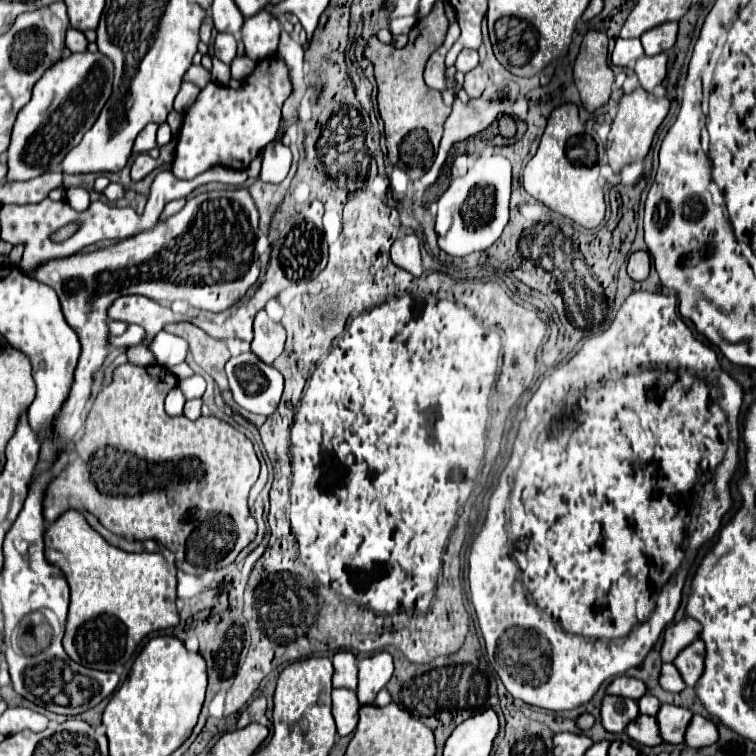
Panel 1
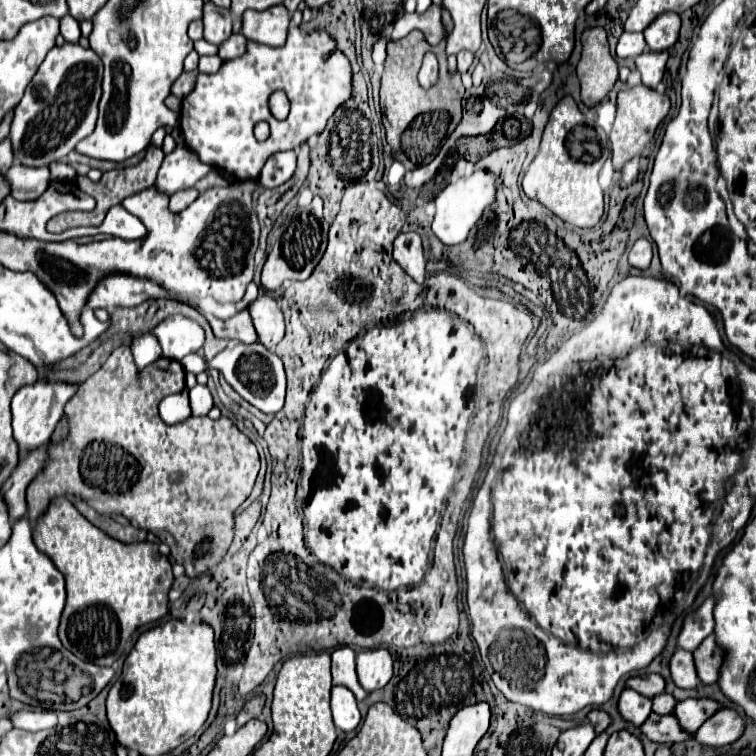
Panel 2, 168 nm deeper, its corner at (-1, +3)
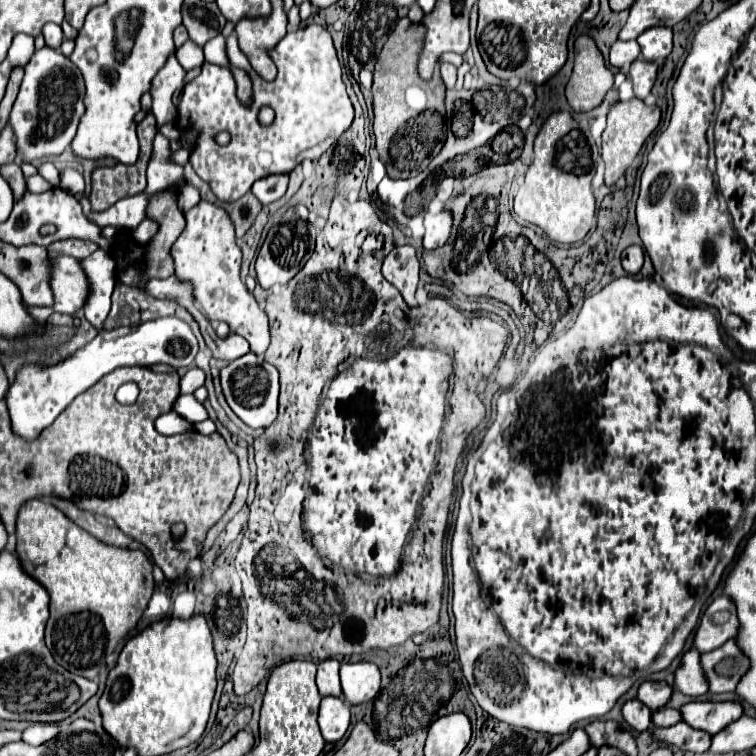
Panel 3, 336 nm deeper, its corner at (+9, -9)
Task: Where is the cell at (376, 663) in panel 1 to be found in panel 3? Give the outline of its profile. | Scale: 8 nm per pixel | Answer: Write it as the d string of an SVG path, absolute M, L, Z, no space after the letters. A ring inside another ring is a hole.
M356 662L340 666L342 694L350 704L374 700L380 690L380 670L372 662Z

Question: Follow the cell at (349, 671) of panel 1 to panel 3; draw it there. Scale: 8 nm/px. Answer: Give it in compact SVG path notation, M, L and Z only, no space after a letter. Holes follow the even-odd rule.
M324 660L318 664L318 674L316 674L316 686L322 696L340 696L340 678L338 678L338 660Z

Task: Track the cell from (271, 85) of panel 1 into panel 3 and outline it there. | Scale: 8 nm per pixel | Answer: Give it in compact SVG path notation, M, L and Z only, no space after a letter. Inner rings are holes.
M310 24L310 26L298 28L296 32L288 32L284 36L284 40L278 42L270 50L270 58L274 60L274 64L278 68L278 76L274 82L262 80L252 70L248 56L238 48L238 40L234 34L230 34L226 38L226 54L228 54L230 66L238 66L238 68L246 70L248 76L252 78L252 84L254 84L252 108L246 108L236 98L236 82L234 82L230 66L216 66L216 64L204 62L202 74L198 78L194 78L190 84L186 84L182 90L182 98L180 98L180 106L178 106L178 126L182 130L186 130L186 128L198 130L198 138L192 148L192 154L190 154L190 162L192 162L196 174L204 182L210 184L210 188L218 196L218 200L234 202L240 196L244 196L256 180L270 176L270 174L288 174L294 170L297 164L306 159L318 160L324 152L333 148L337 144L338 138L350 128L350 124L354 120L354 106L352 106L352 102L346 94L346 86L342 82L342 68L336 58L332 36L320 24ZM264 106L270 106L274 110L274 122L270 126L262 126L258 122L258 112ZM222 130L226 130L232 136L230 144L226 144L226 146L218 146L214 142L214 134L218 134Z

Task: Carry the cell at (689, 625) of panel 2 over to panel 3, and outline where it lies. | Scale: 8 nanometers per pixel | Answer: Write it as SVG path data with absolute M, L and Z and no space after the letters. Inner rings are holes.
M720 596L706 608L704 616L700 618L700 626L694 636L694 648L704 654L722 646L726 640L736 638L736 634L738 634L736 606L728 596Z

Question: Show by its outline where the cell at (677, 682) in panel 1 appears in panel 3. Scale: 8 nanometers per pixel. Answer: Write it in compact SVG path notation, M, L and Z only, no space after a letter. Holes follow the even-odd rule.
M692 648L690 652L686 652L682 656L682 664L676 670L674 688L688 694L688 696L702 696L708 692L708 684L706 684L704 672L702 672L698 650Z

